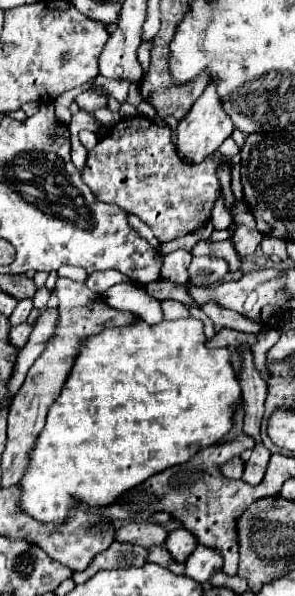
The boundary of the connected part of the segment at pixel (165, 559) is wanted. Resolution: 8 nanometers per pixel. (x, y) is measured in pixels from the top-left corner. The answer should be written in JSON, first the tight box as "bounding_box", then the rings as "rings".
{"bounding_box":[148,545,184,573],"rings":[[[154,545],[154,547],[148,547],[148,551],[150,551],[148,561],[158,563],[158,565],[162,565],[162,567],[168,567],[168,569],[174,571],[174,573],[182,573],[182,571],[184,571],[184,567],[172,559],[172,555],[166,551],[166,547]]]}

